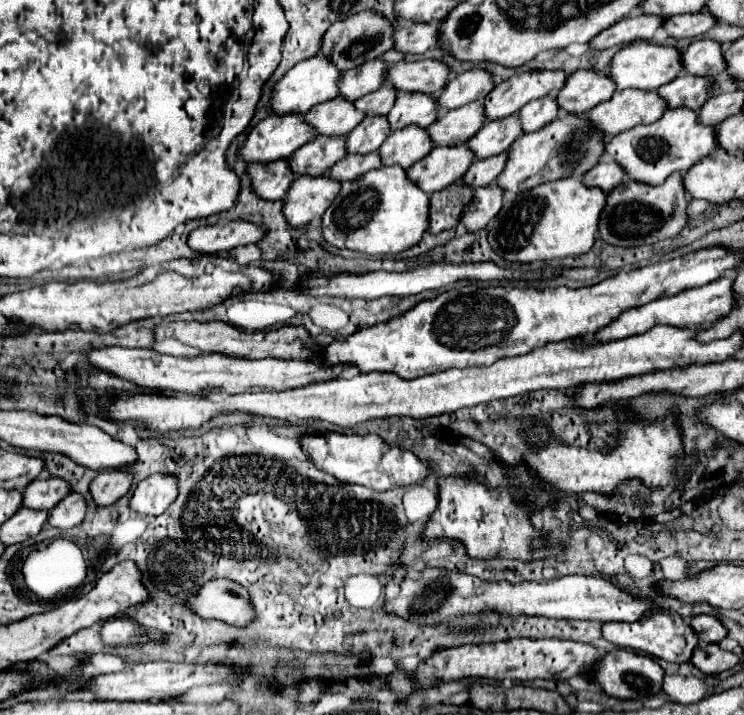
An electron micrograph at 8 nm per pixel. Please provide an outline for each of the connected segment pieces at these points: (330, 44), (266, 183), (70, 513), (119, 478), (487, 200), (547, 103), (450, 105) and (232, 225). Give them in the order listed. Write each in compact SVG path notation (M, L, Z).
M365 10L365 12L353 14L345 20L331 24L331 28L323 36L321 54L331 58L339 70L351 70L351 68L357 68L359 64L379 58L381 54L391 50L393 48L393 30L395 28L383 16Z
M277 160L271 164L249 164L247 174L251 178L251 188L261 200L281 200L287 188L295 180L287 160Z
M71 492L67 494L55 508L49 510L47 526L57 530L69 530L83 522L83 514L87 512L87 502L83 496Z
M111 470L111 472L101 472L93 482L91 482L91 498L97 506L111 506L119 498L123 498L129 492L133 474L121 472L121 470Z
M497 184L477 188L475 198L467 204L467 208L463 208L459 224L463 224L467 232L479 232L501 210L501 206L503 206L503 190L497 188Z
M553 96L531 100L529 104L525 104L519 110L517 116L519 116L519 122L521 122L521 134L535 132L535 130L543 128L545 124L549 124L551 120L555 120L557 104L555 104Z
M473 68L469 72L453 76L449 80L449 86L445 84L441 96L437 98L437 106L445 108L445 110L453 110L453 108L465 106L469 102L483 100L493 90L493 86L495 86L495 82L493 82L491 74L487 74L485 70Z
M229 222L225 226L201 226L187 238L187 246L193 252L213 256L215 252L227 252L237 246L253 244L263 238L263 228L251 222Z

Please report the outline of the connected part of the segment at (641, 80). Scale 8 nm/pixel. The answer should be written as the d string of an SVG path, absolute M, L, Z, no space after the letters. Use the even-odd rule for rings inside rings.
M633 42L625 48L621 48L609 66L607 76L615 82L617 90L625 88L637 88L637 90L657 90L663 84L675 80L675 76L683 72L683 64L679 60L679 50L673 46L659 46L659 44L647 44L647 42Z

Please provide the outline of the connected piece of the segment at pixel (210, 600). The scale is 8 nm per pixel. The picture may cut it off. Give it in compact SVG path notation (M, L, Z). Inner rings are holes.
M211 578L203 586L199 586L197 592L187 596L187 608L197 612L197 616L201 616L203 620L221 620L235 628L245 628L245 626L253 624L253 620L257 618L247 588L243 588L241 584L235 584L227 578Z

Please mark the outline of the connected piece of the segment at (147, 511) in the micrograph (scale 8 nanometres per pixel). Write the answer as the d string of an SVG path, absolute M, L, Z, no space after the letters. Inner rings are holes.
M153 474L139 482L129 500L129 508L145 516L159 516L169 508L171 500L175 498L177 498L175 476Z

